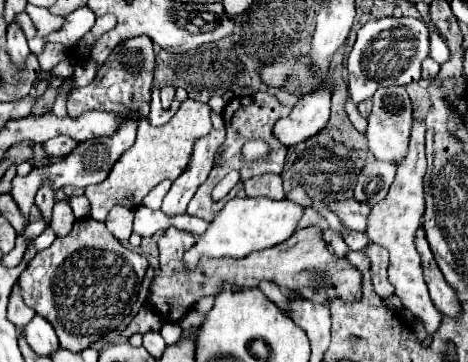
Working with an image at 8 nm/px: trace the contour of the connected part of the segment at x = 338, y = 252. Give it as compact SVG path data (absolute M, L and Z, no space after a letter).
M334 231L332 233L331 239L330 239L330 251L335 254L337 257L341 258L346 255L348 252L349 248L344 242L343 238L341 235L337 232Z

